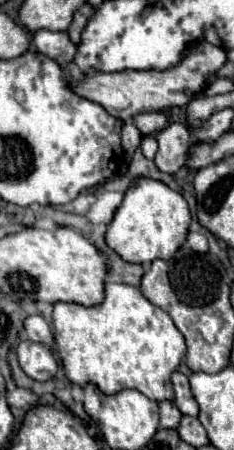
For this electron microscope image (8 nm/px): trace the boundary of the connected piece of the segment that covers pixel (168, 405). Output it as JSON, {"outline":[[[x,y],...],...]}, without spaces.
{"outline":[[[162,401],[160,403],[160,425],[164,429],[176,429],[180,419],[182,419],[182,413],[172,401]]]}

